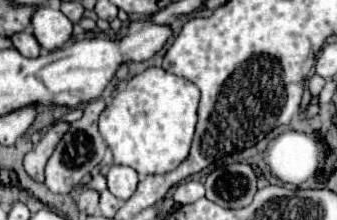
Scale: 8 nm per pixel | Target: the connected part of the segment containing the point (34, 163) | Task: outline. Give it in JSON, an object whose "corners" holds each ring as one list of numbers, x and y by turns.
{"corners":[[54,122,52,128,48,128,48,132,44,134,44,138,40,140,40,144,34,146,32,152,26,154,26,158,24,158,24,170,26,170,26,174,32,180,44,182,44,166,46,166,48,158,52,156,56,144,60,142,60,138,64,136,66,130,68,130,66,122]]}

